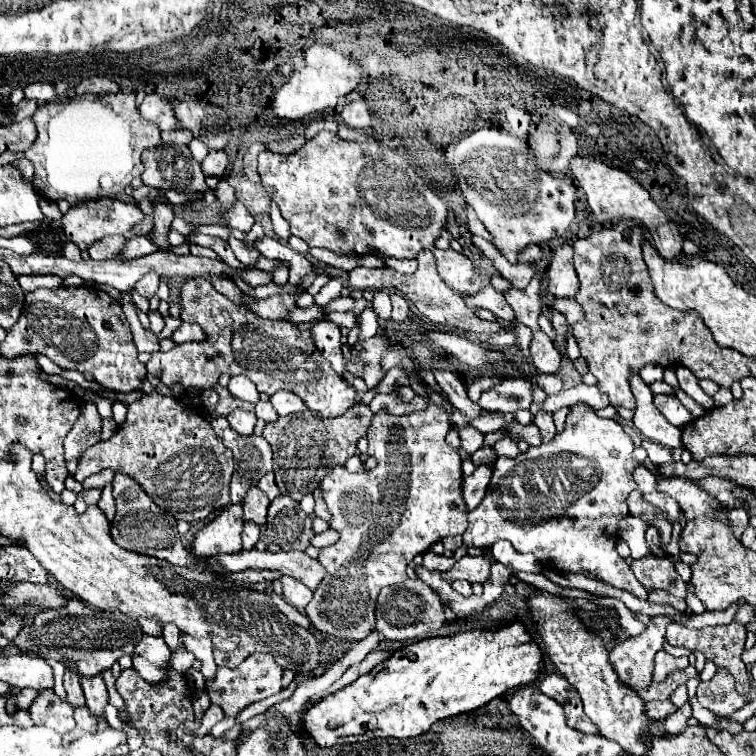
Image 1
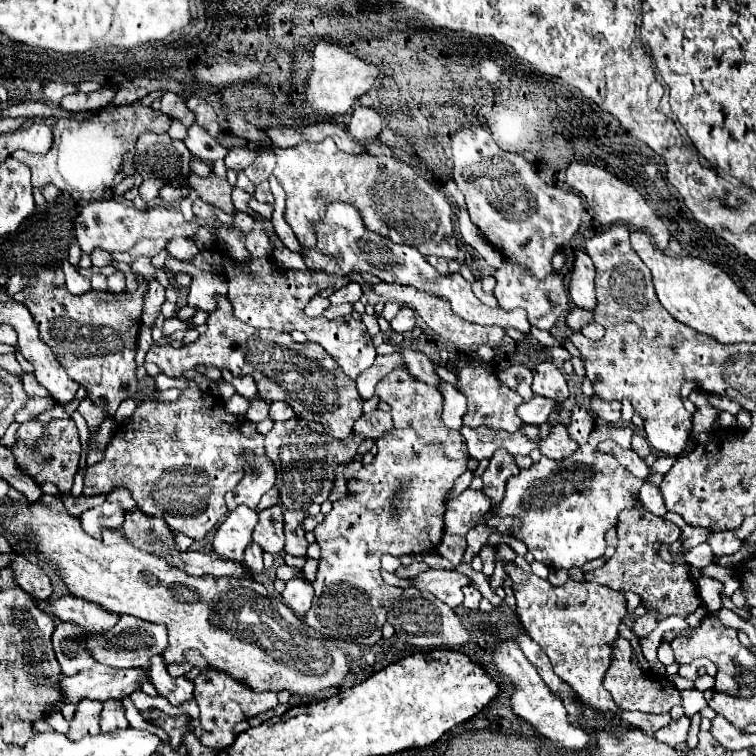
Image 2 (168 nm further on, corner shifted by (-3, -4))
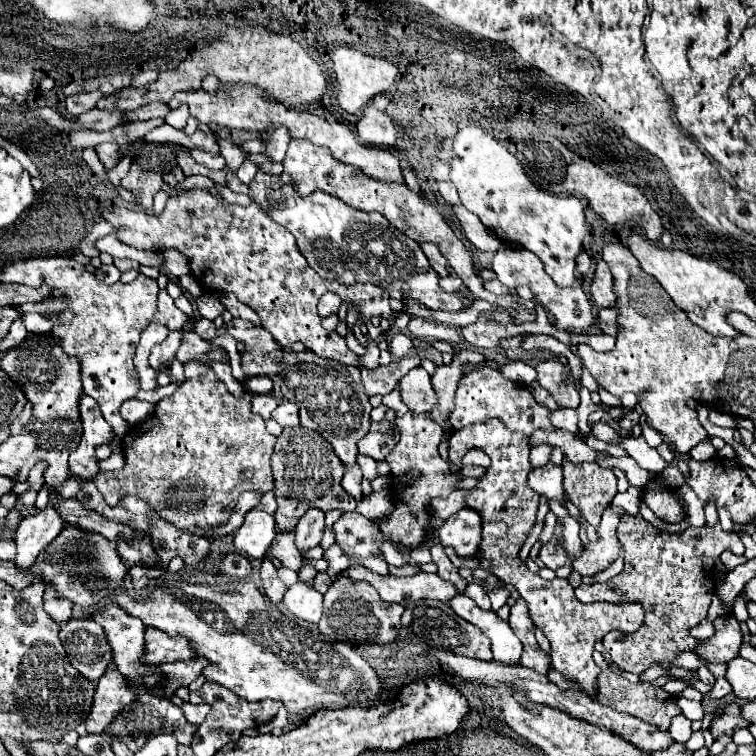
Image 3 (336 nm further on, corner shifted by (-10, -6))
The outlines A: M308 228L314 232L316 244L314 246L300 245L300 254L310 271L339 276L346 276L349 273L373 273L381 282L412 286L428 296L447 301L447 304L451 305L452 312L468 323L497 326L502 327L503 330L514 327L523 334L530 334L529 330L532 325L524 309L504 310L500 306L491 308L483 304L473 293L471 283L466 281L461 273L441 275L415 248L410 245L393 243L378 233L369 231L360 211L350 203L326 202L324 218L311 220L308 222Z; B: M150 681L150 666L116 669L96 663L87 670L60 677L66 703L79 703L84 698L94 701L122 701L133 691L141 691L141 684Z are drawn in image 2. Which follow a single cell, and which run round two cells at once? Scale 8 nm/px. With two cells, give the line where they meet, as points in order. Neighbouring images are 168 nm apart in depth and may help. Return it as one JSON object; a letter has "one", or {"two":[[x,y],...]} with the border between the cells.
{"A":"one","B":"one"}

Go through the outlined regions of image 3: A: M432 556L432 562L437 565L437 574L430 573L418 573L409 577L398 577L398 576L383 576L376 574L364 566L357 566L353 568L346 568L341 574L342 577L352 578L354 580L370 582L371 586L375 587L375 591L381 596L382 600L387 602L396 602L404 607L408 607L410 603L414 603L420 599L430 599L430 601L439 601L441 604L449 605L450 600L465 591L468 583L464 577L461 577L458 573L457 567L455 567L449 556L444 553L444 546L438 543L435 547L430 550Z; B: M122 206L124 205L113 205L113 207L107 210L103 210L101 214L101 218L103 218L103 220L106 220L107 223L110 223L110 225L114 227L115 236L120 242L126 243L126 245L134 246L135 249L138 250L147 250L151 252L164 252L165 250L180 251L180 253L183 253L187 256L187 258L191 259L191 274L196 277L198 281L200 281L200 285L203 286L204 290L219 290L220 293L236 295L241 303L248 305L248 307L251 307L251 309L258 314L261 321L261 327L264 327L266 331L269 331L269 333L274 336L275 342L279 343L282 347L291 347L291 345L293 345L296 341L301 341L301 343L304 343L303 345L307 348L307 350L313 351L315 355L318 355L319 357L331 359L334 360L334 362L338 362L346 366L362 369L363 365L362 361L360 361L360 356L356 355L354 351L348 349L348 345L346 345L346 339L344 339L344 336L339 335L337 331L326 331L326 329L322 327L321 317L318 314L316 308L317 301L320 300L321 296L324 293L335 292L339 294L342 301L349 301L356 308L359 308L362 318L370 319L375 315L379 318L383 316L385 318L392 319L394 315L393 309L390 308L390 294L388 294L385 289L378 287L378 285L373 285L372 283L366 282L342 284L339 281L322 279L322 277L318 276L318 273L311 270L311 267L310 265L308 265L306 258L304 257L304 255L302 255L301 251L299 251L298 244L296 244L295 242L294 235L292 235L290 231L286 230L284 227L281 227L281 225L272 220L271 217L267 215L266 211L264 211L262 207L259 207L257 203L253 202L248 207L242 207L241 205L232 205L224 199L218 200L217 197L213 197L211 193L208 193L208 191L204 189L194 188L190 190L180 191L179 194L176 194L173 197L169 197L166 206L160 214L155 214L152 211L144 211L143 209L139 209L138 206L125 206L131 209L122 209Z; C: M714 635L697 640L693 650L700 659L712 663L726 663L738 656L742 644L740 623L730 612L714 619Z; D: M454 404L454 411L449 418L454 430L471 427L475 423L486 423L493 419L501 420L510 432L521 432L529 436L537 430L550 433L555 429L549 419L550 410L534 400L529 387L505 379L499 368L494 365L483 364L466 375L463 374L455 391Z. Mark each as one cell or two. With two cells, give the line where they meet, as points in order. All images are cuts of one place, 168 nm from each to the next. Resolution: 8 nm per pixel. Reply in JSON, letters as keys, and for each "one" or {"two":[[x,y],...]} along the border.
{"A":{"two":[[436,574],[449,580],[459,593]]},"B":"one","C":"one","D":"one"}

